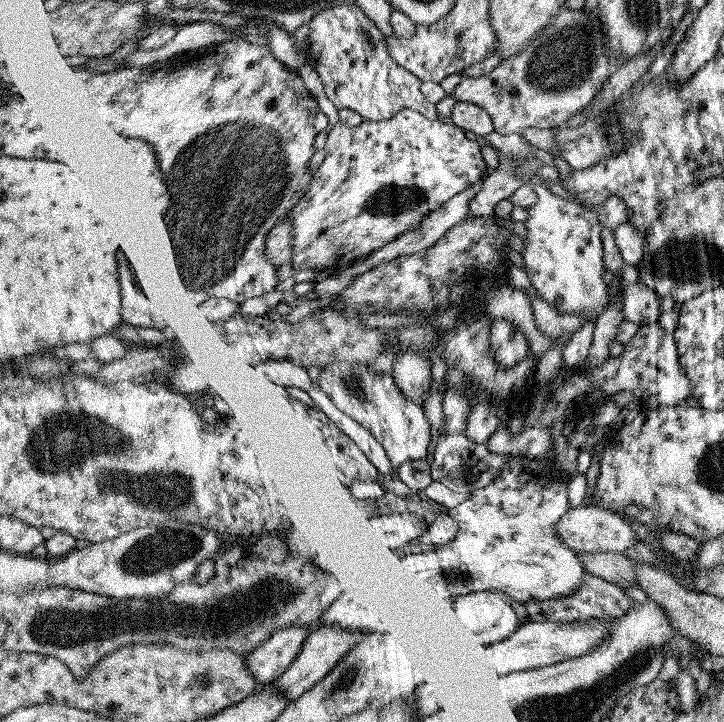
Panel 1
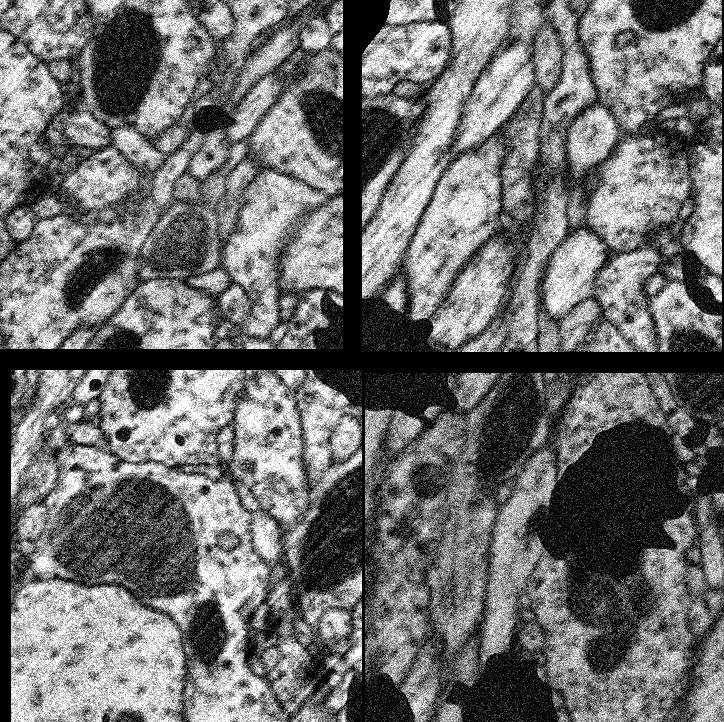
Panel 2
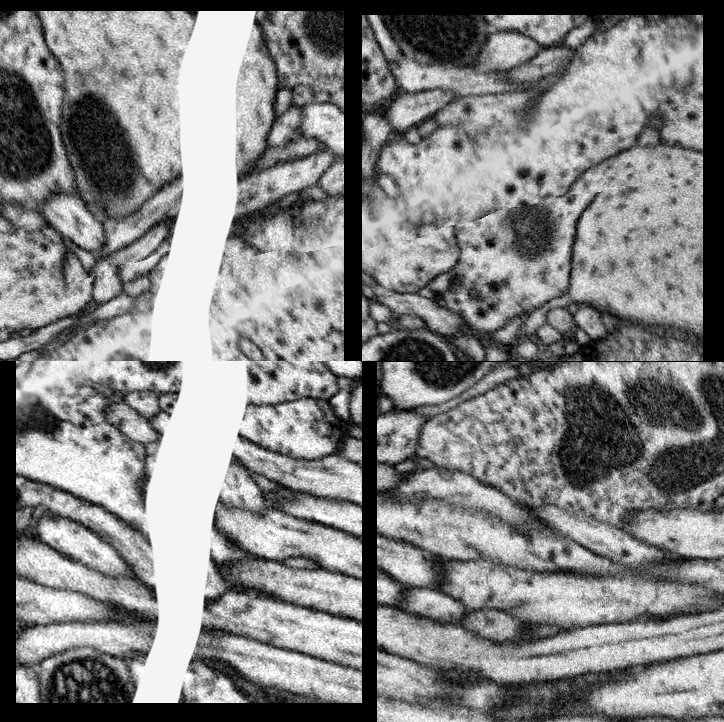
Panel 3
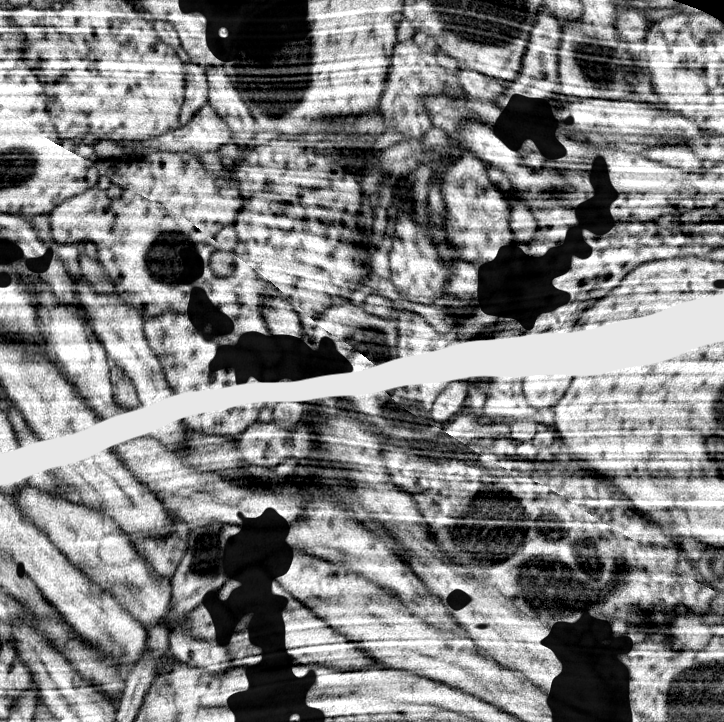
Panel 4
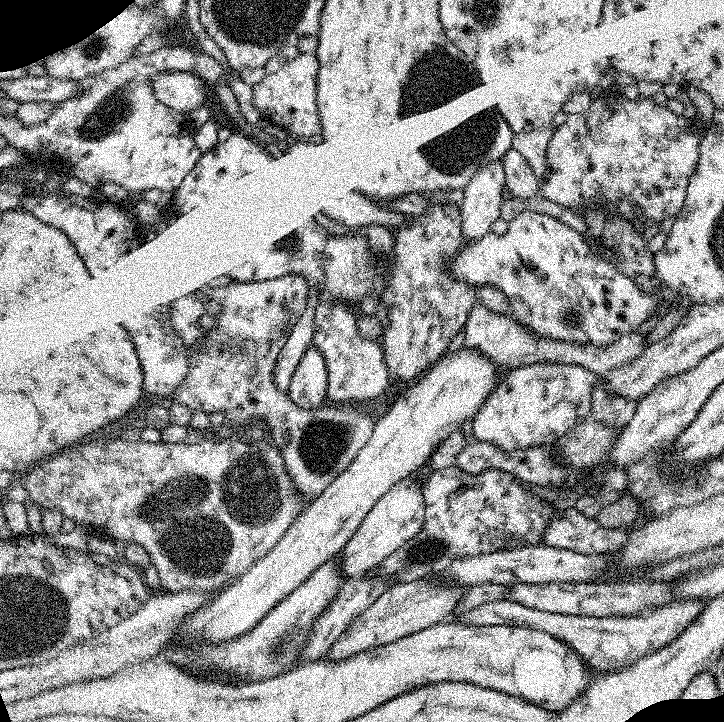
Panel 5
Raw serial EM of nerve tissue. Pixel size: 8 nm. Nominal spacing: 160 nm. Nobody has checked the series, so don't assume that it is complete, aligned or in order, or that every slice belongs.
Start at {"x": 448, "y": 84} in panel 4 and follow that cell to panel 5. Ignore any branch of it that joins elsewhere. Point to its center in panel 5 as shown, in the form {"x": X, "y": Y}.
{"x": 286, "y": 98}

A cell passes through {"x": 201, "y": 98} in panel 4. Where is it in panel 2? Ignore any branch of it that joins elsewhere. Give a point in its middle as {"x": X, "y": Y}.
{"x": 80, "y": 127}

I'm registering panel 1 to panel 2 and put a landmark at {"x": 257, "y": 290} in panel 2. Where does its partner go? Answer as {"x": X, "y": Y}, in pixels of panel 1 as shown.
{"x": 472, "y": 102}

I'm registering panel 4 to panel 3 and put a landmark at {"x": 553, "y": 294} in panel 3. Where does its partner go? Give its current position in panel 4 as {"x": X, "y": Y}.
{"x": 528, "y": 403}

